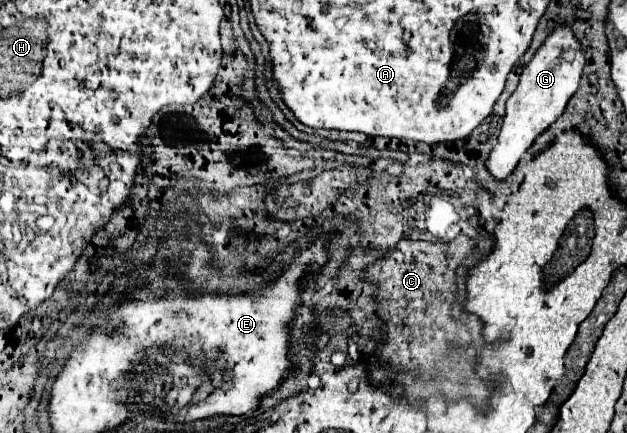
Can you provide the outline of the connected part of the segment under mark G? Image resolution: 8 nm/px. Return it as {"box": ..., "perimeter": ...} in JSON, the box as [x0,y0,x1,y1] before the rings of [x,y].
{"box":[486,23,586,179],"perimeter":[[[568,23],[558,25],[546,41],[540,45],[528,67],[520,75],[516,91],[506,101],[506,115],[486,167],[496,179],[506,179],[518,165],[524,151],[534,143],[534,139],[548,129],[564,111],[568,99],[576,93],[582,69],[586,65],[586,51]]]}

